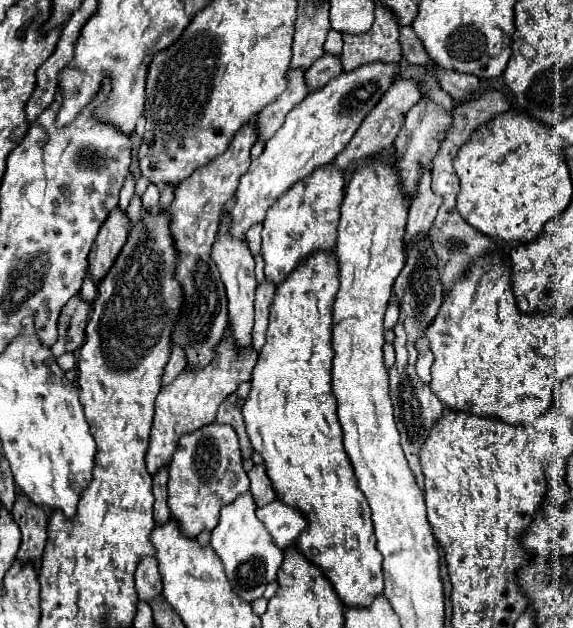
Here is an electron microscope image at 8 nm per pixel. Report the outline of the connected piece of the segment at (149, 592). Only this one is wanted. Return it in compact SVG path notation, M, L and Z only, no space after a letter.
M142 556L136 568L136 590L138 598L150 602L154 596L162 594L162 578L158 574L158 562L154 556Z

